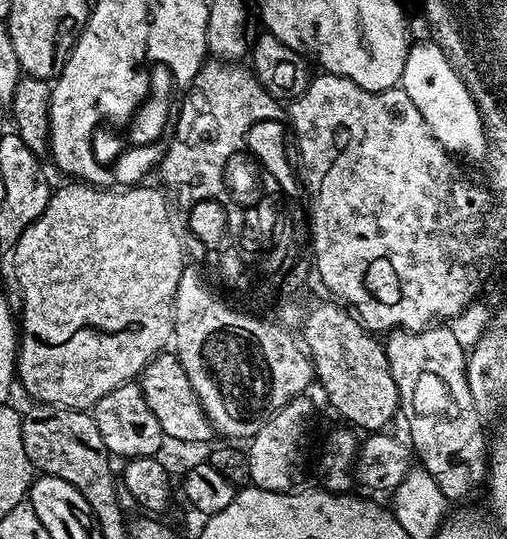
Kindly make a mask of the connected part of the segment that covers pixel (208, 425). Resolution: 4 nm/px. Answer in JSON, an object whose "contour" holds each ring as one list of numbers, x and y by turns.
{"contour":[[162,353,141,370,139,382,143,389,143,397,147,397,147,405,151,405,151,413,155,413,155,421,159,421,162,436,178,439,181,443,205,443,215,435,213,422,205,416,203,405,191,389,191,381,187,381,187,373,183,373,183,365,176,354]]}

